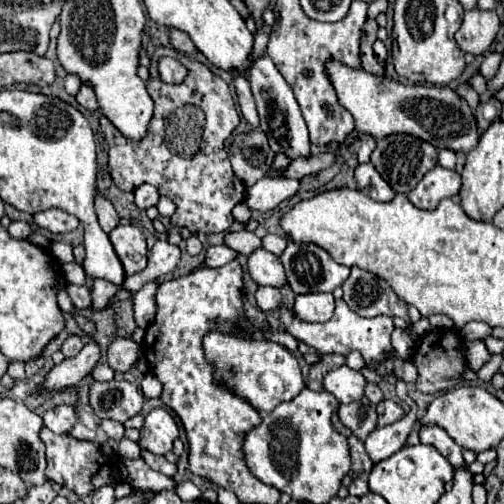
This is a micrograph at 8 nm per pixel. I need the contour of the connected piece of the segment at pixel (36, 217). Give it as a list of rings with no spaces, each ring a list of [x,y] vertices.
[[[49,208],[49,210],[43,210],[43,212],[33,214],[33,222],[35,222],[39,228],[49,230],[49,232],[55,232],[55,234],[75,230],[77,224],[79,224],[77,218],[73,218],[71,214],[59,210],[59,208]]]

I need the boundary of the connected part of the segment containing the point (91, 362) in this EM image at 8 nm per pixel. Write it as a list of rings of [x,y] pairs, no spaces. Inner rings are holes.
[[[89,342],[83,346],[83,350],[73,356],[73,358],[65,358],[59,366],[53,366],[49,376],[45,378],[45,388],[67,388],[77,384],[81,378],[85,378],[87,374],[91,374],[93,366],[99,362],[101,358],[101,348],[95,342]]]

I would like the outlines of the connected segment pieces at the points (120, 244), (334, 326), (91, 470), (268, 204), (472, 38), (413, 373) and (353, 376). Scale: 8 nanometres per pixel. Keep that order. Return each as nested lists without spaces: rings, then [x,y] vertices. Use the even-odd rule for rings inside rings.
[[[121,224],[109,234],[111,244],[123,264],[125,276],[141,272],[147,266],[147,244],[141,228],[131,224]]]
[[[337,300],[337,308],[335,314],[331,316],[331,320],[323,322],[323,324],[309,324],[299,320],[297,316],[293,316],[289,310],[281,308],[281,316],[279,316],[281,324],[285,326],[285,330],[295,336],[299,342],[305,342],[307,346],[315,348],[321,354],[349,354],[351,350],[359,350],[361,356],[365,358],[365,362],[369,366],[377,366],[383,356],[387,358],[387,354],[393,350],[391,346],[391,332],[393,332],[393,318],[391,316],[375,316],[375,318],[363,318],[359,314],[355,314],[345,300]]]
[[[45,426],[39,432],[39,438],[43,440],[43,444],[47,446],[47,468],[45,468],[45,476],[65,488],[69,488],[71,492],[85,496],[89,492],[93,492],[99,484],[117,484],[117,478],[113,476],[113,466],[117,462],[117,456],[107,456],[101,454],[99,448],[95,448],[91,442],[79,442],[75,438],[71,438],[69,434],[55,434],[51,430],[47,430]]]
[[[261,178],[255,182],[255,186],[249,186],[245,192],[245,204],[251,210],[273,210],[279,202],[291,198],[299,190],[299,180],[289,180],[289,178]]]
[[[473,8],[465,12],[461,28],[455,32],[455,42],[463,52],[471,54],[485,54],[489,46],[493,44],[497,30],[501,22],[497,12],[485,12],[479,8]]]
[[[405,360],[399,368],[395,368],[395,370],[393,370],[393,374],[395,374],[399,380],[407,382],[409,386],[413,386],[413,384],[417,382],[417,368],[415,368],[409,360]]]
[[[349,366],[335,368],[323,378],[323,388],[329,394],[333,394],[339,400],[339,404],[361,400],[365,392],[365,384],[367,384],[365,376],[357,370],[351,370]]]

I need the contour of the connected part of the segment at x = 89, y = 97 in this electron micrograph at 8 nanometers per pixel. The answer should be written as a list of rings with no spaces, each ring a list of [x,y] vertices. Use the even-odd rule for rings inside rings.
[[[81,86],[79,94],[77,94],[75,98],[77,98],[77,102],[79,102],[85,110],[91,110],[91,112],[99,110],[99,104],[97,104],[97,98],[95,98],[95,92],[93,92],[89,86]]]

